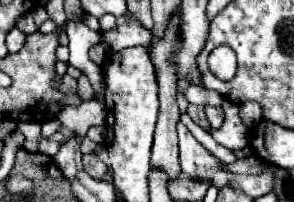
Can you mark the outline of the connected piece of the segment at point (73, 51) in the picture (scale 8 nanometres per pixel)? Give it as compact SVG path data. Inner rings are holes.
M70 20L66 26L66 34L70 48L70 64L88 78L94 94L102 94L104 92L102 68L88 58L90 46L102 42L102 32L90 30L82 20Z

